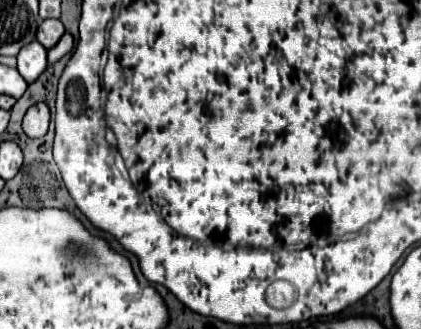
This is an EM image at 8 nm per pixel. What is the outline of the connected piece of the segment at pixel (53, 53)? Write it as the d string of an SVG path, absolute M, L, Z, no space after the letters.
M65 32L63 38L61 38L61 40L47 52L47 64L53 66L57 60L61 60L65 54L69 54L71 48L73 48L73 38L71 38L69 32Z

